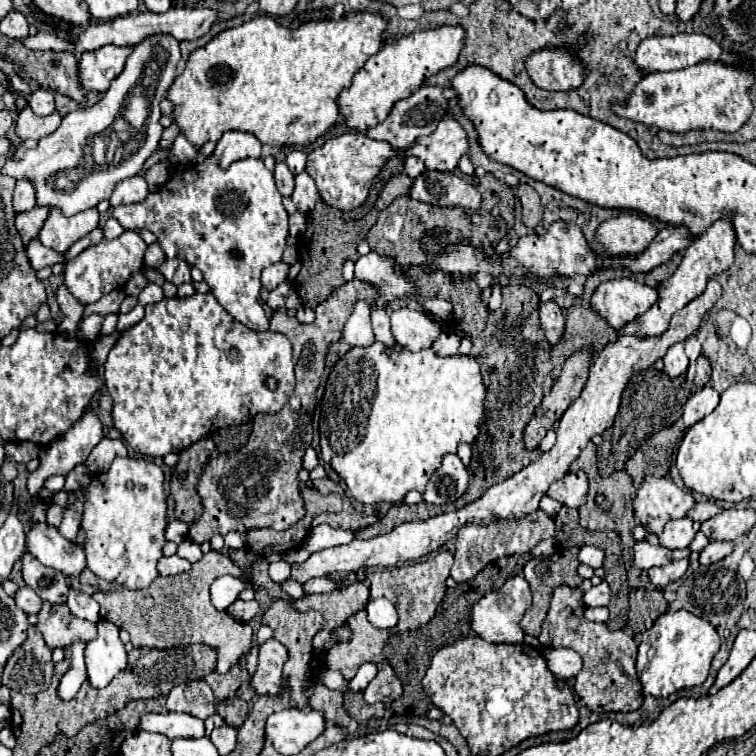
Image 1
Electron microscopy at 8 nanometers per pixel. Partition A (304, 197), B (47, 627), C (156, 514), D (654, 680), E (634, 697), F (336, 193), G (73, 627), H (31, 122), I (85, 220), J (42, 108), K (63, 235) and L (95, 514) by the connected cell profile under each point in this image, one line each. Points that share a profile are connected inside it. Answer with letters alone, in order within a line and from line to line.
A
B G
C L
D
E
F
H
I K
J

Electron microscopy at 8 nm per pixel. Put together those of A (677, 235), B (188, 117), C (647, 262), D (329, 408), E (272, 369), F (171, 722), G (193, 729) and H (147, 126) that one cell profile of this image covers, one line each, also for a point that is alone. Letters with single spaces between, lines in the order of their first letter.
A C
B
D
E
F G
H

